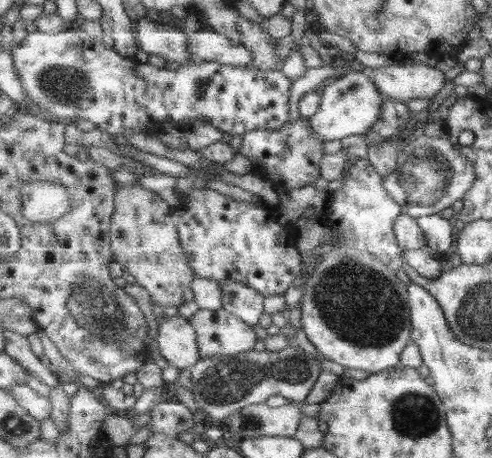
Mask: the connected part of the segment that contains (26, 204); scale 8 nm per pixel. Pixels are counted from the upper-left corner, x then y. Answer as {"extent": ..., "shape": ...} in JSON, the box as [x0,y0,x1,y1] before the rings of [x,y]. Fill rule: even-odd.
{"extent":[22,182,73,224],"shape":[[[31,182],[22,189],[24,216],[35,224],[53,224],[73,207],[71,192],[51,182]]]}

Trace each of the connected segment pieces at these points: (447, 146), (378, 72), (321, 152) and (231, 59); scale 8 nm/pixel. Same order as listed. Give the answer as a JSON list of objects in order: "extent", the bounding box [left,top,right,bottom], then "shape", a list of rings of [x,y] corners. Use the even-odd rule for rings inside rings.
[{"extent":[384,121,476,220],"shape":[[[422,121],[408,138],[409,144],[401,144],[397,167],[384,178],[388,194],[401,203],[403,213],[418,220],[463,200],[474,186],[476,173],[474,163],[462,154],[461,147],[451,142],[448,135],[443,138],[423,135]]]},{"extent":[365,63,448,103],"shape":[[[400,63],[365,71],[369,78],[377,83],[385,98],[397,99],[404,103],[411,98],[435,98],[448,81],[443,70],[427,63]]]},{"extent":[239,114,325,196],"shape":[[[302,114],[280,129],[259,129],[244,134],[239,152],[253,163],[256,175],[273,183],[274,190],[280,196],[289,190],[313,185],[315,180],[322,178],[321,164],[325,155],[325,139],[313,131],[309,117]]]},{"extent":[189,30,253,67],"shape":[[[199,30],[189,34],[189,51],[193,53],[193,58],[201,60],[211,60],[221,62],[236,67],[247,67],[253,62],[253,51],[247,49],[241,41],[235,43],[231,37],[211,30]]]}]

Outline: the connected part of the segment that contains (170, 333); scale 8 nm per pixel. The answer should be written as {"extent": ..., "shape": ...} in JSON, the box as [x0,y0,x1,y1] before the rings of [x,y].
{"extent":[156,314,201,369],"shape":[[[177,314],[158,318],[156,344],[170,366],[177,369],[194,367],[201,358],[198,336],[189,318]]]}

